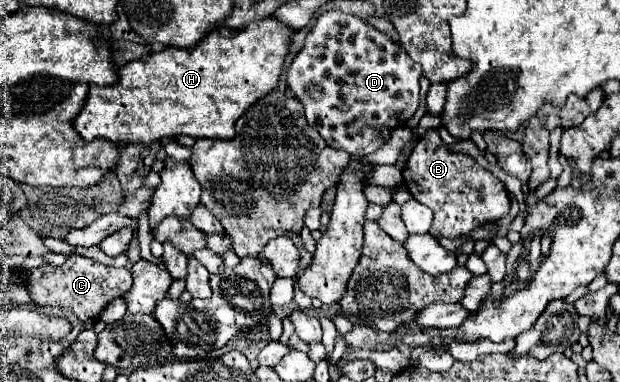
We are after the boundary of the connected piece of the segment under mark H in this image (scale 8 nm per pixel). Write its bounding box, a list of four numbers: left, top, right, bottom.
[73,18,293,144]

